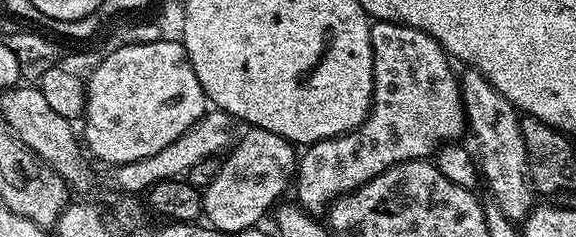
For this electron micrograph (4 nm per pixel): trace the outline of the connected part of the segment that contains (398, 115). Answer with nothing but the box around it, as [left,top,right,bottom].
[296,21,467,216]

